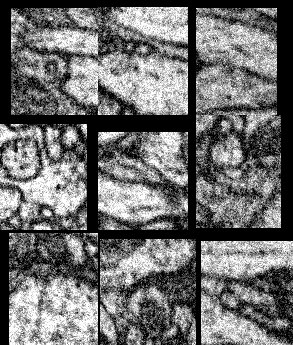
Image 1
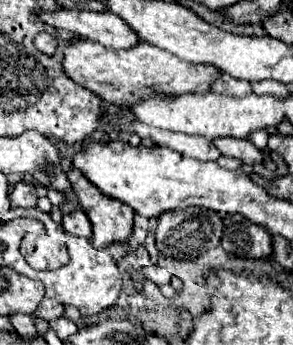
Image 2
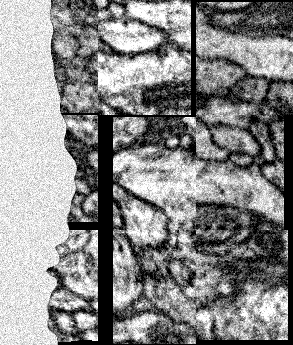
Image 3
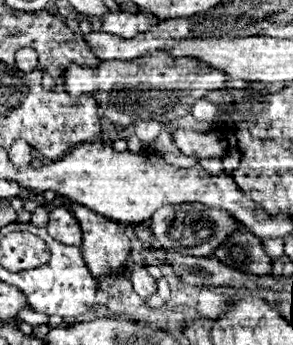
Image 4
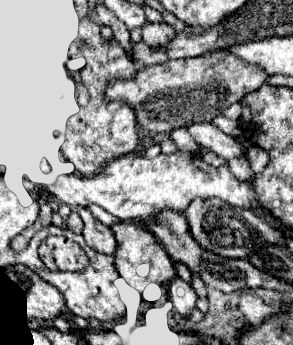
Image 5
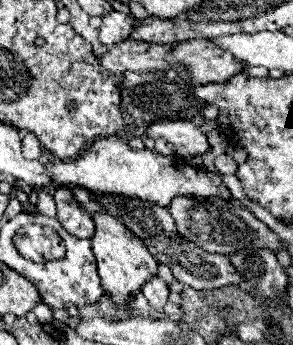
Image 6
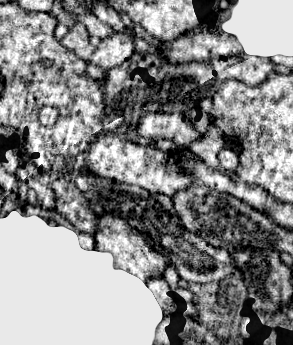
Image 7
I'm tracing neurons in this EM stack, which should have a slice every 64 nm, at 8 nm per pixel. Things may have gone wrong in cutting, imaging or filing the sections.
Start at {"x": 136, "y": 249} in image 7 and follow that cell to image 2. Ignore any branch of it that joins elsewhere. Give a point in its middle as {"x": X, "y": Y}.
{"x": 111, "y": 221}

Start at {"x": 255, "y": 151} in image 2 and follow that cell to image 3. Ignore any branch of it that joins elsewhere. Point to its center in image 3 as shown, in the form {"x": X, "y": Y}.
{"x": 241, "y": 141}

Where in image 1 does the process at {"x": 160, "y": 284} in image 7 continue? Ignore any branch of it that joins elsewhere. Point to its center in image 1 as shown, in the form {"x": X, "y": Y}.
{"x": 228, "y": 150}

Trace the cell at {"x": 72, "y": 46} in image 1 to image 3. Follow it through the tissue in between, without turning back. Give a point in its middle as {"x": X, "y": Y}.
{"x": 123, "y": 34}

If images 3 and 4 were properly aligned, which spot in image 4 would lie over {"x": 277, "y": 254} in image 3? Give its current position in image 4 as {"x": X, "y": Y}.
{"x": 244, "y": 261}

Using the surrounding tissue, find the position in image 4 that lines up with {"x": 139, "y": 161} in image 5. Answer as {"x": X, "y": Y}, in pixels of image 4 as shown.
{"x": 108, "y": 149}

